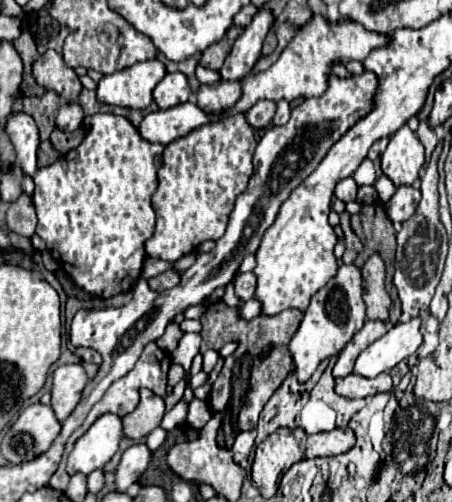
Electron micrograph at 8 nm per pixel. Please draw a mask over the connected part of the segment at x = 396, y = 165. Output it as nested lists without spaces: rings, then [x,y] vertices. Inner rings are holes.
[[[402,126],[392,134],[388,148],[382,154],[382,172],[394,182],[394,186],[414,184],[418,172],[424,166],[424,146],[410,126]]]

